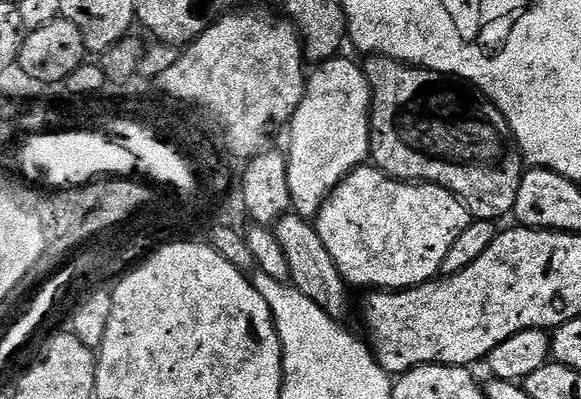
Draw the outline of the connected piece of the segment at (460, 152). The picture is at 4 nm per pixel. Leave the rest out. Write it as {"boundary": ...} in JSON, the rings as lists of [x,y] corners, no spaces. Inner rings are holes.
{"boundary":[[[377,54],[369,57],[370,61],[365,61],[364,71],[368,78],[370,87],[370,155],[373,167],[380,169],[395,180],[405,180],[407,182],[421,182],[423,184],[435,184],[444,190],[448,190],[457,196],[475,220],[501,221],[501,216],[509,217],[516,206],[516,193],[520,190],[522,173],[524,171],[524,157],[518,148],[518,143],[514,140],[512,130],[500,114],[500,110],[487,96],[482,95],[477,88],[465,82],[448,82],[447,77],[440,72],[433,72],[430,68],[419,68],[412,64],[404,64],[394,60],[391,56],[380,56]]]}

